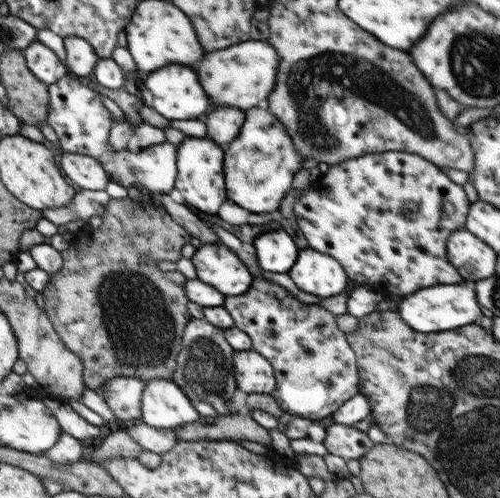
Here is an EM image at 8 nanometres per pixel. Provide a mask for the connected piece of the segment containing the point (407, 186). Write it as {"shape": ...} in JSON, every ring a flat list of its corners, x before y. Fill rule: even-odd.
{"shape":[[385,151,384,153,361,155,354,159,347,159,343,163,330,165,329,170,312,182,310,188,305,191,304,195,299,197,299,200,294,206,294,213,297,218,299,230,303,232,305,239,309,241,309,248,334,257,343,266,348,278,356,281,358,285,365,285,369,288,374,285,377,290,385,293,386,296,401,298,417,290,435,285,463,285,463,283,469,283,469,281,465,280,465,278,459,274,457,268,449,262,446,243,456,230,461,231,465,229,466,217,471,204,463,186,453,183,453,180,449,179,449,177,445,175,445,172,437,165,410,152]]}

